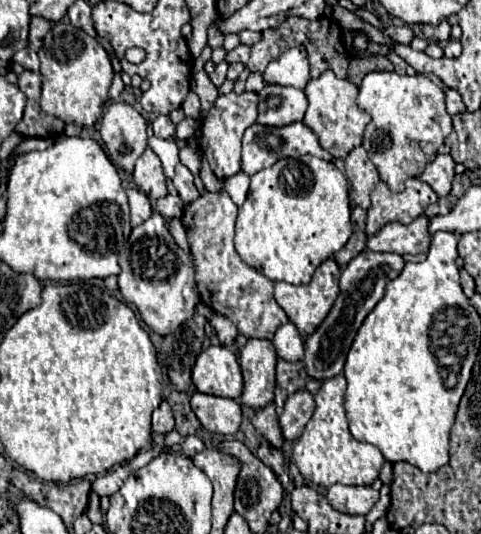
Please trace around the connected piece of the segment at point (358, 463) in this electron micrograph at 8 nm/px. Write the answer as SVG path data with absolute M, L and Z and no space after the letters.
M342 373L324 381L320 391L314 395L316 399L314 415L306 423L302 435L292 447L294 463L300 469L302 477L320 487L328 487L330 483L372 485L374 479L378 479L380 469L386 461L374 445L360 443L352 437L344 413L344 393L346 393L346 379Z

